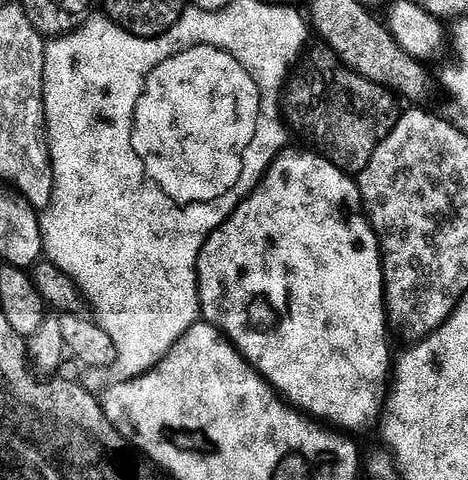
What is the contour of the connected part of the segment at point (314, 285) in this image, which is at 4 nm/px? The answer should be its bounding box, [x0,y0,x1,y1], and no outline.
[196,151,394,433]

